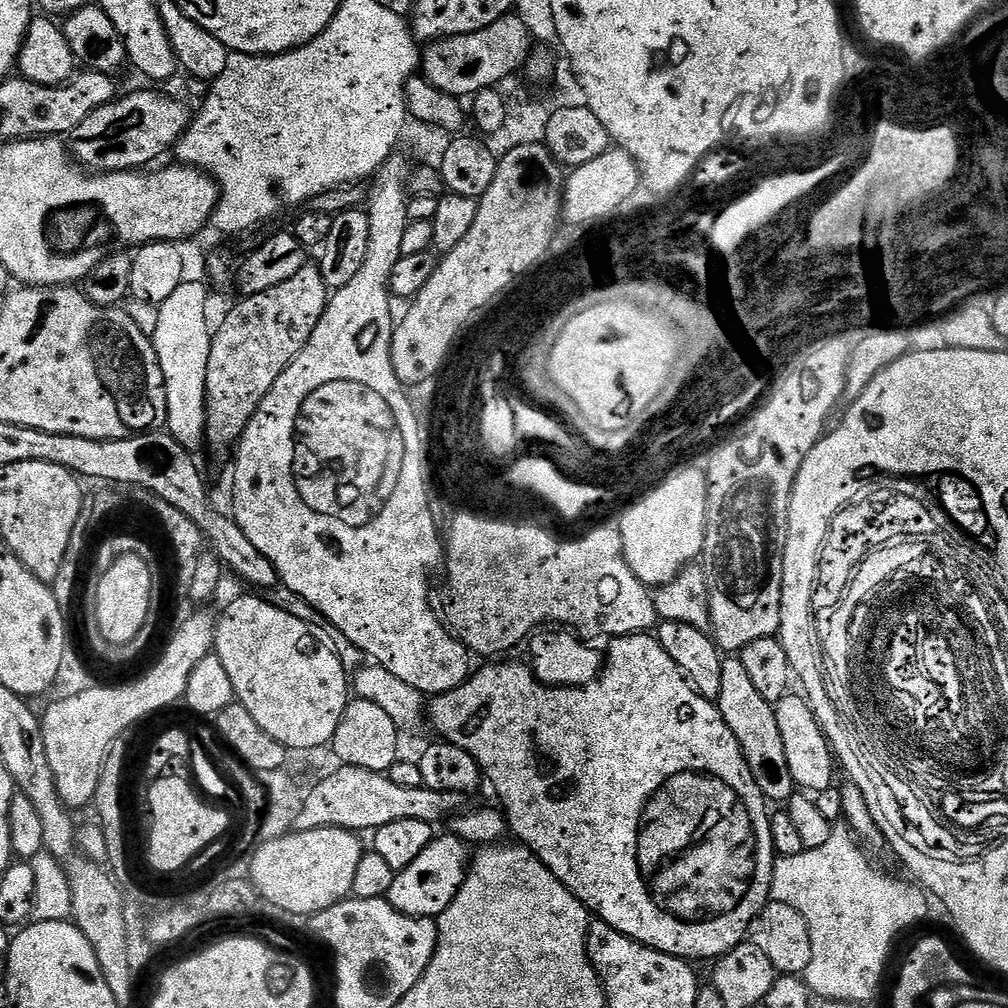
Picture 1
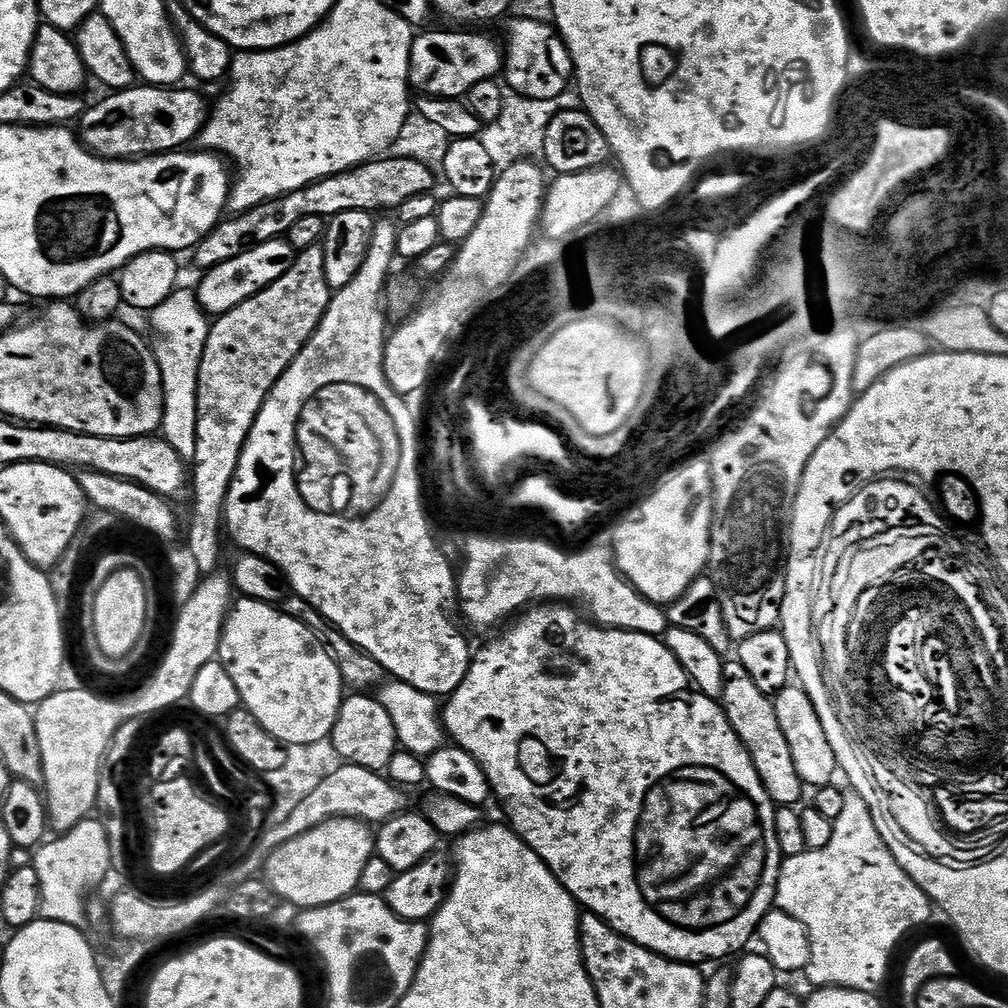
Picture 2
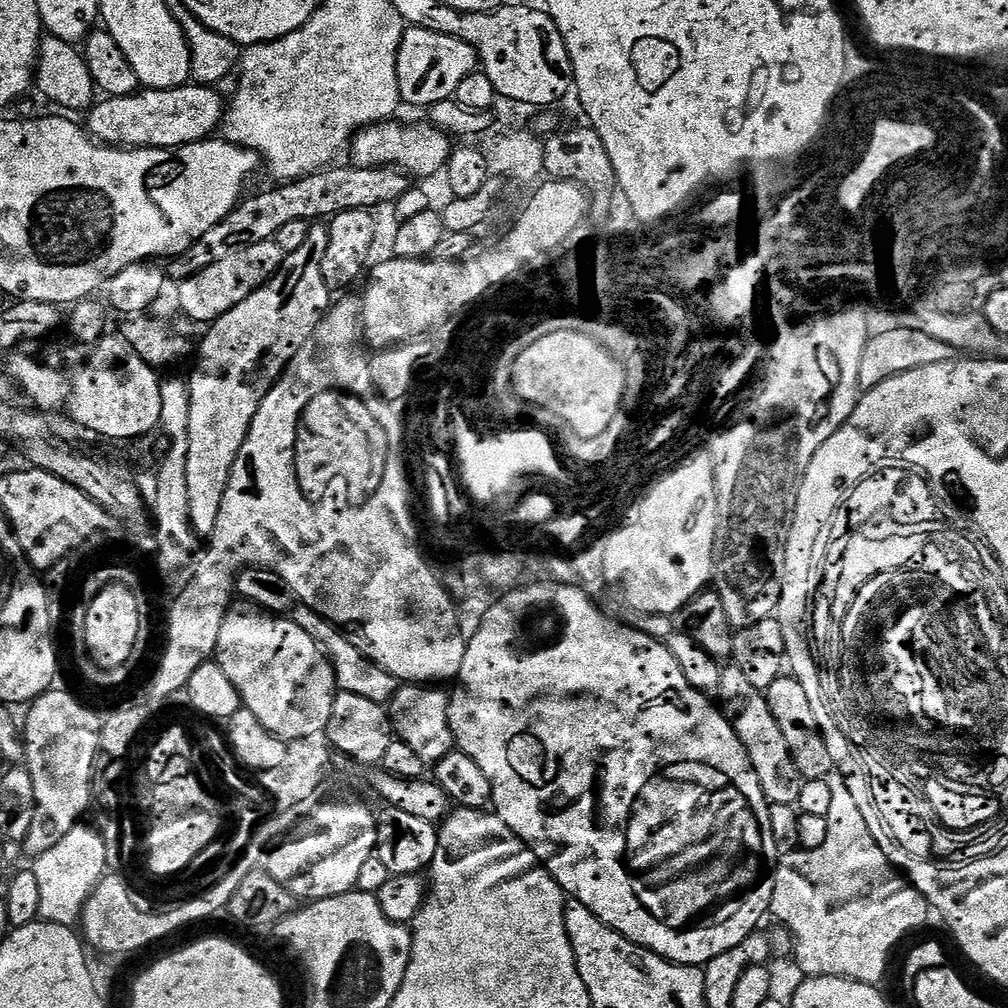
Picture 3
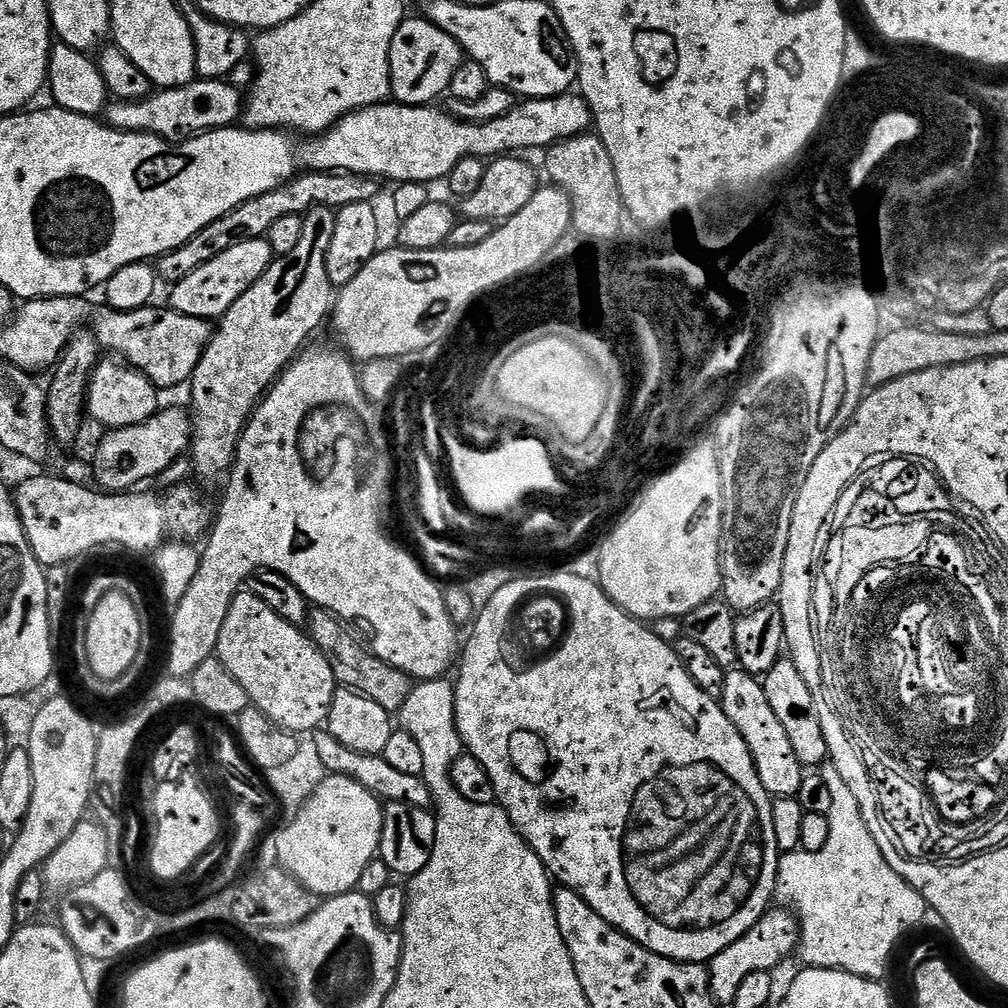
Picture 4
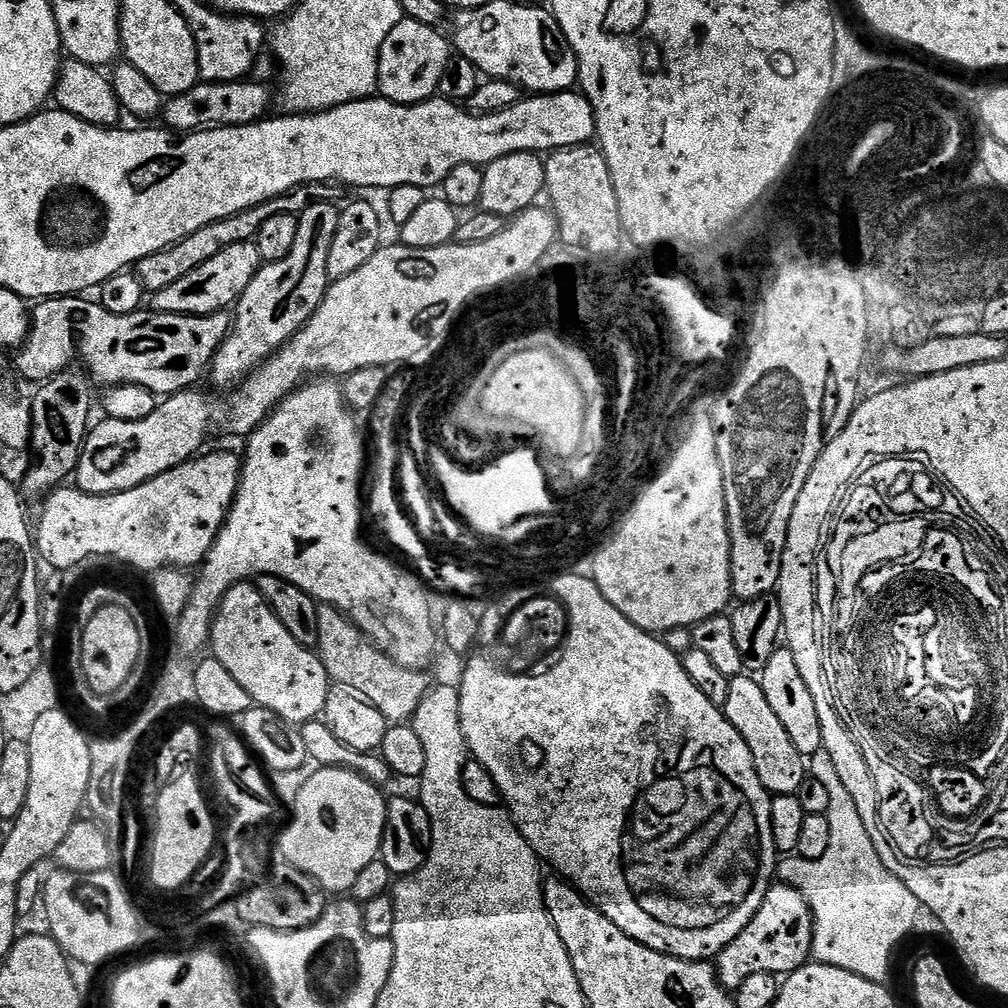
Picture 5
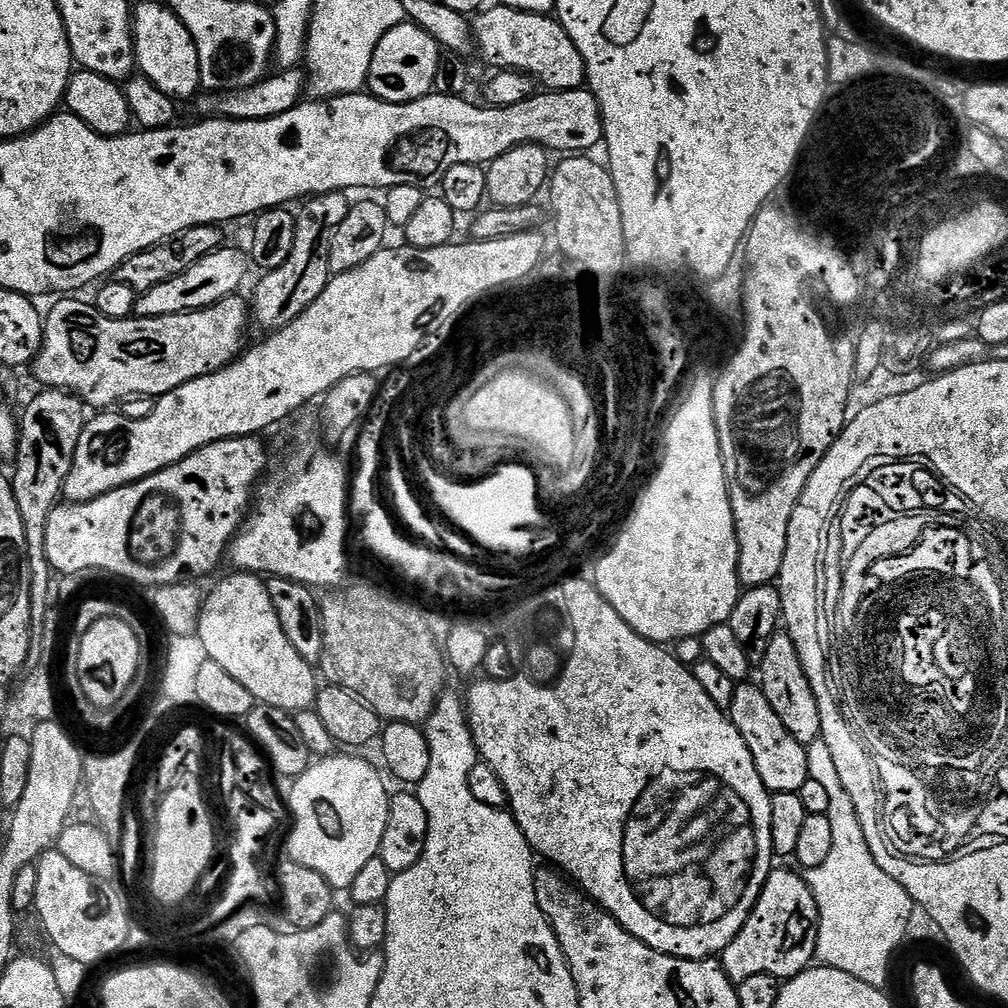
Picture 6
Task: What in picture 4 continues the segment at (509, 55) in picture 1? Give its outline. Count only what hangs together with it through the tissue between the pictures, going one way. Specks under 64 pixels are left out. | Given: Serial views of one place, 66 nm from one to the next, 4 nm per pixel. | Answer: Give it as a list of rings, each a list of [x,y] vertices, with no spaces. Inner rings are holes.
[[[406,18],[398,26],[394,34],[394,42],[390,42],[390,82],[392,83],[391,99],[399,105],[428,106],[441,95],[447,93],[450,78],[454,78],[454,70],[462,62],[462,53],[458,42],[450,38],[438,26],[430,21],[417,18]]]

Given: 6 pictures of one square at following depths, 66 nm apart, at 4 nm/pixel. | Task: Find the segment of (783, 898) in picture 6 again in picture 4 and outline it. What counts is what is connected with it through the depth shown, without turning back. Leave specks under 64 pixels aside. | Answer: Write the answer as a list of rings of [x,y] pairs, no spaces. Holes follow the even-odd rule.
[[[783,906],[773,907],[765,912],[762,919],[747,934],[738,938],[738,942],[734,942],[726,950],[722,950],[722,954],[718,954],[707,965],[710,990],[717,1005],[731,1006],[734,994],[738,994],[738,986],[742,986],[747,976],[755,972],[776,970],[776,967],[799,947],[800,922],[796,913]]]

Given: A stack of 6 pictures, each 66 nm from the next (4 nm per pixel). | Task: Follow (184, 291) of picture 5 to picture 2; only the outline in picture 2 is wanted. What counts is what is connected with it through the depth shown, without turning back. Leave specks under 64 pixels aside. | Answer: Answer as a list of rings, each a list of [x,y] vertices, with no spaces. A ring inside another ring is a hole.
[[[283,237],[252,247],[251,250],[238,255],[237,258],[220,263],[203,273],[204,278],[199,286],[196,286],[198,302],[207,315],[224,315],[236,309],[250,297],[256,296],[266,286],[276,282],[278,278],[282,278],[290,270],[295,260],[296,252],[288,240]]]

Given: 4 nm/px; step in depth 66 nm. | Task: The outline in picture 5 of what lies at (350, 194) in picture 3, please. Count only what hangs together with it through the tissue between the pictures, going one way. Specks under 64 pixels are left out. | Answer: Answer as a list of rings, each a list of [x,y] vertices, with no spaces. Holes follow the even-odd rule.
[[[327,183],[299,186],[286,194],[276,196],[273,200],[268,200],[264,204],[255,204],[253,208],[248,208],[244,212],[210,222],[206,226],[194,230],[194,234],[190,234],[185,240],[179,240],[177,244],[171,244],[169,248],[163,248],[139,260],[134,265],[134,275],[140,280],[145,293],[153,294],[165,290],[174,282],[185,278],[186,274],[193,273],[210,258],[220,254],[226,247],[234,246],[235,243],[255,241],[258,230],[262,226],[262,222],[266,222],[266,218],[274,218],[274,214],[282,214],[283,212],[299,214],[307,209],[313,200],[318,202],[337,201],[338,192],[336,189],[338,188],[335,185]]]

